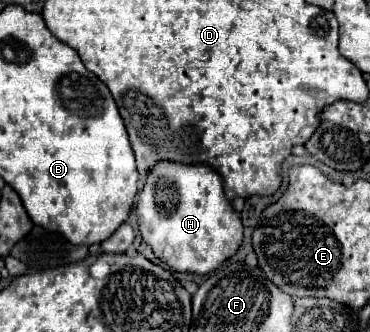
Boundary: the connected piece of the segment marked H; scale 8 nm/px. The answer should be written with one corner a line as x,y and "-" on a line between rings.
157,164
137,202
139,232
155,256
175,272
209,274
241,246
243,224
223,194
223,180
207,166

